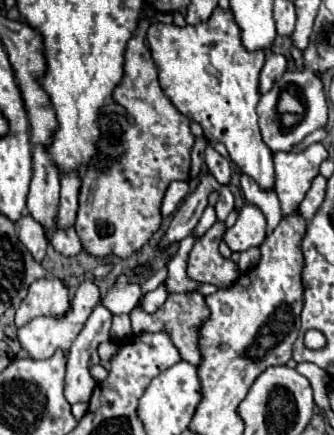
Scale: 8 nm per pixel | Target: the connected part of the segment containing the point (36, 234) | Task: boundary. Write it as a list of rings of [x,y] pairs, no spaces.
[[[24,215],[18,223],[16,223],[20,241],[24,243],[24,247],[28,247],[30,255],[40,263],[46,257],[46,247],[48,247],[48,239],[44,237],[44,229],[40,223],[36,223],[30,215]]]

